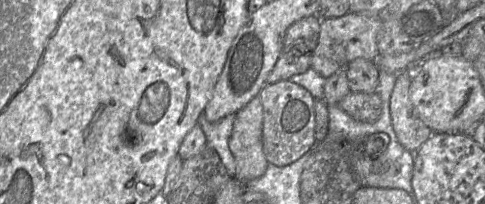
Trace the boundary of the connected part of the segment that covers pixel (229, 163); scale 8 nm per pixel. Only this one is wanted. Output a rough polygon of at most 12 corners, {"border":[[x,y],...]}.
{"border":[[202,112],[198,124],[207,145],[218,153],[228,174],[236,173],[229,147],[236,113],[209,122]]}

